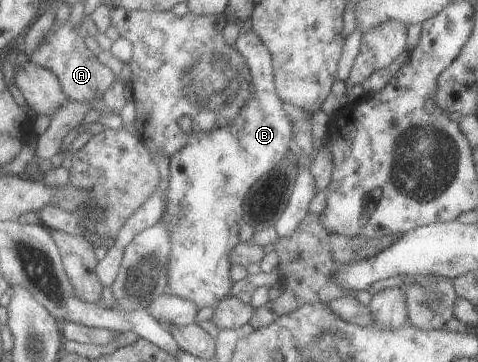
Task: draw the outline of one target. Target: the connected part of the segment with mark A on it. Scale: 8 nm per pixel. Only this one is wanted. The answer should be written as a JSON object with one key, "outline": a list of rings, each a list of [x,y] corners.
{"outline":[[[86,16],[83,17],[81,24],[77,27],[73,27],[69,20],[54,21],[49,27],[49,31],[43,35],[37,49],[28,55],[31,63],[53,73],[59,80],[63,95],[71,101],[77,101],[77,103],[85,103],[85,101],[93,103],[97,99],[102,99],[104,91],[107,91],[109,85],[117,80],[113,71],[99,62],[83,42],[85,37],[95,36],[96,32],[98,31],[95,25]]]}

